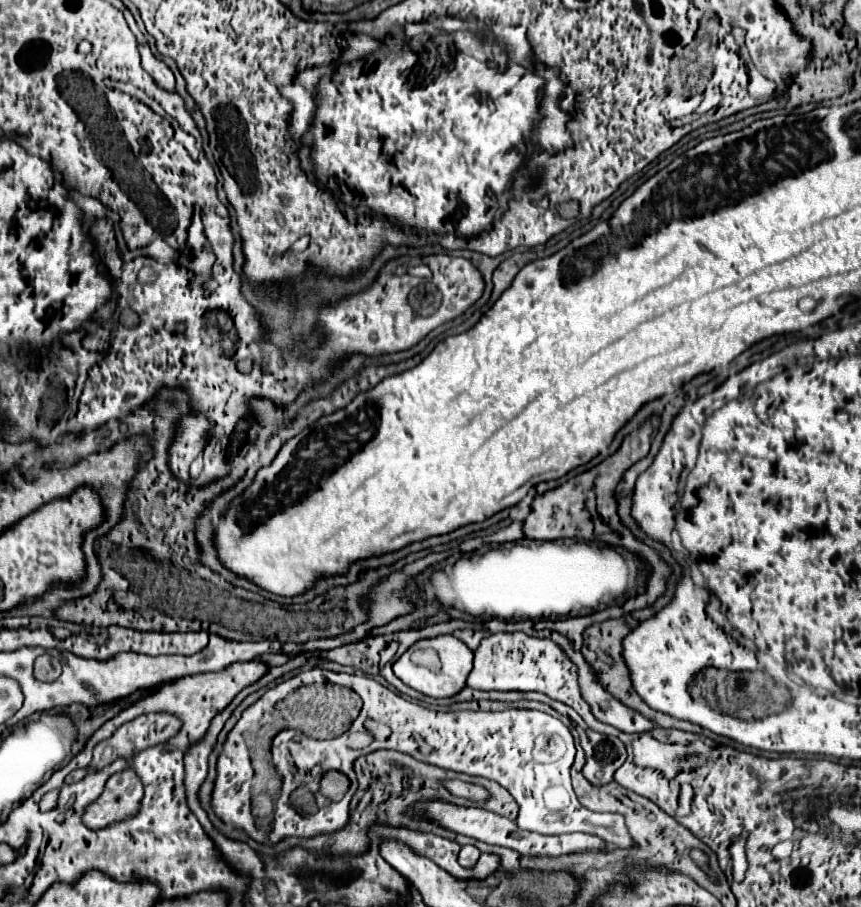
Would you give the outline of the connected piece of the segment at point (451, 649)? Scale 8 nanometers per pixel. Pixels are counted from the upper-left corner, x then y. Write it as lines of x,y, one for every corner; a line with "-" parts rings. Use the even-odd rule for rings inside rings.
437,636
429,640
419,640
393,664
393,672
399,680
403,680
413,690
433,698
447,698
463,690
471,668
473,668
473,652
455,636
-
423,650
433,650
437,654
439,662
437,668
423,668

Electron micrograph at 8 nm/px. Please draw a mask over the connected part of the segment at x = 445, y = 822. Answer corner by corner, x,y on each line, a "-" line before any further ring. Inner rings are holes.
427,802
425,806
425,816
439,822
441,826
483,840
487,844
497,844
497,846
507,846
517,850
519,854
531,854
531,856
561,856
561,854
571,854
571,852
581,852
581,850
591,850
591,848
603,848
607,846
601,838
593,836
593,834
583,834
583,832
573,832
573,834
561,834
561,836
543,836
537,832
527,832
517,828
517,824
509,818
497,816
489,810
483,808
461,808
461,806
449,806
447,802

